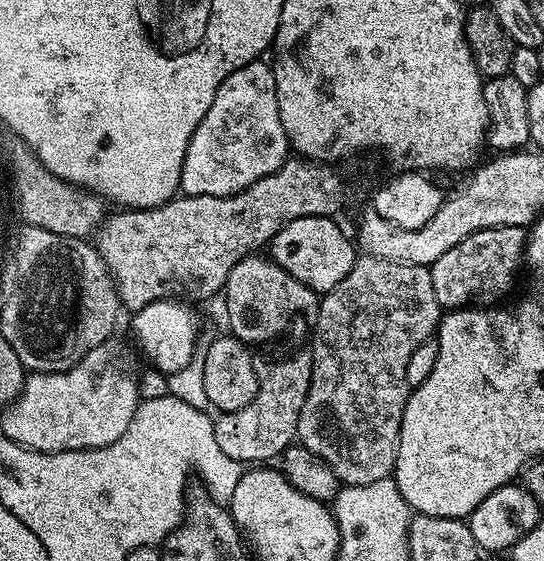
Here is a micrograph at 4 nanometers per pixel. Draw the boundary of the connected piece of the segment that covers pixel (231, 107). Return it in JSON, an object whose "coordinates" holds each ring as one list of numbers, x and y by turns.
{"coordinates":[[259,58,248,66,240,66,240,70,228,74,228,78,220,82,220,90,216,90,216,98,212,98,208,114,204,114,200,126,196,126,196,134,192,134,188,154,184,156,181,191,185,195,231,196,252,186,260,178,280,170,282,163,287,160,291,146,280,122,280,106,276,102,276,78,273,67,264,61,265,59]]}

